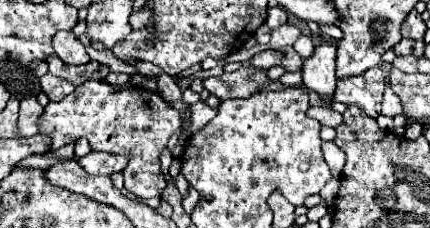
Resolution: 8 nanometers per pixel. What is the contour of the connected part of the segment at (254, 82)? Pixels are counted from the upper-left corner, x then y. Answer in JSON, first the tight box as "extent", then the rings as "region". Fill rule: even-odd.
{"extent":[203,62,269,102],"region":[[[245,62],[237,72],[203,80],[203,88],[209,90],[209,94],[217,96],[221,102],[229,98],[249,98],[263,84],[269,84],[267,72],[255,70],[249,62]]]}

